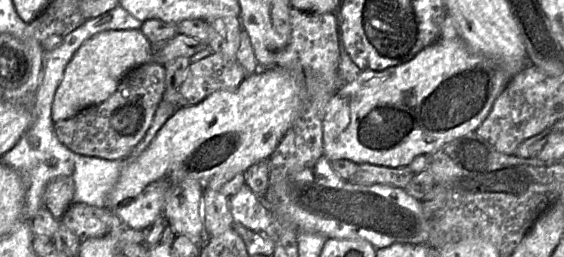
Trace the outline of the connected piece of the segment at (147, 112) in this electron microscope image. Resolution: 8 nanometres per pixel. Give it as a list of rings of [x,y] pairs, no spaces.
[[[156,63],[133,68],[108,99],[81,110],[71,118],[55,122],[54,129],[58,139],[73,152],[84,156],[128,160],[153,122],[165,93],[165,78],[165,67]]]

